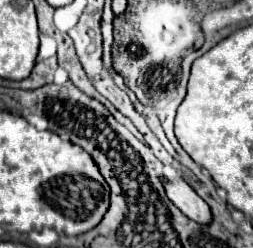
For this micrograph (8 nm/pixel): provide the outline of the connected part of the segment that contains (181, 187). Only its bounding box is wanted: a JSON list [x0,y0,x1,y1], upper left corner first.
[162,179,210,223]

